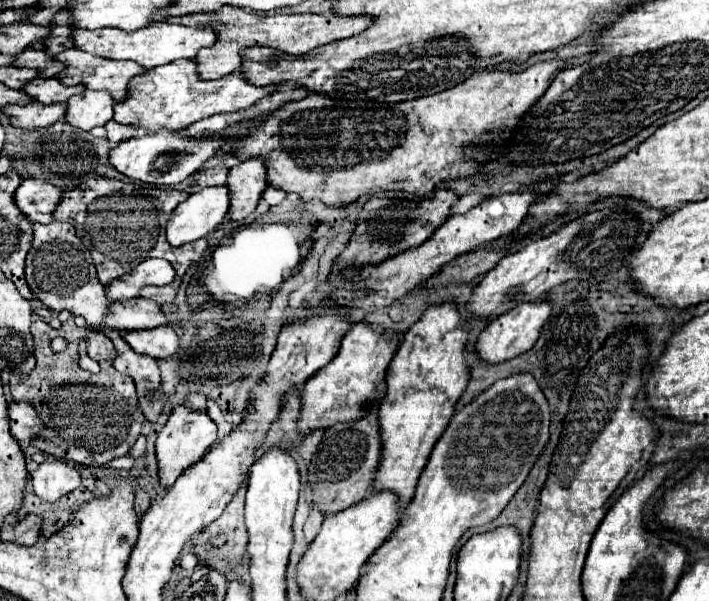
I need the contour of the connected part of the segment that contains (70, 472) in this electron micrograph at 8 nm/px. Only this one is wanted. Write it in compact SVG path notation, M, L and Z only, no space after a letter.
M64 460L42 462L30 480L36 496L44 502L58 502L62 496L80 486L78 470L74 466L68 466Z

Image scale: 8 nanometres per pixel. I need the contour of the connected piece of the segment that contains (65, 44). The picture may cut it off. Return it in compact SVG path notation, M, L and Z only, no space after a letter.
M54 26L54 34L50 34L50 38L46 38L46 46L48 46L48 54L56 56L62 50L74 48L74 40L72 40L72 28L70 26Z

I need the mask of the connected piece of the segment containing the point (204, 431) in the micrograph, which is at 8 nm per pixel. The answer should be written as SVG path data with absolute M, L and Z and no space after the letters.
M180 404L172 410L166 426L162 428L162 432L158 434L156 440L156 458L158 458L158 476L160 476L160 484L170 488L176 478L194 462L198 462L206 448L216 440L216 424L210 420L210 416L202 410L194 410L192 406Z

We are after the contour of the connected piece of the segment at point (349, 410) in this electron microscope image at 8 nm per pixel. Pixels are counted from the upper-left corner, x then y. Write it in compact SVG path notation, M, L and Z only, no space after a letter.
M354 324L340 342L332 362L306 380L302 390L302 414L298 430L306 436L316 428L328 428L336 422L348 422L362 416L366 402L380 402L386 396L386 368L398 346L398 334L374 330L370 324Z

